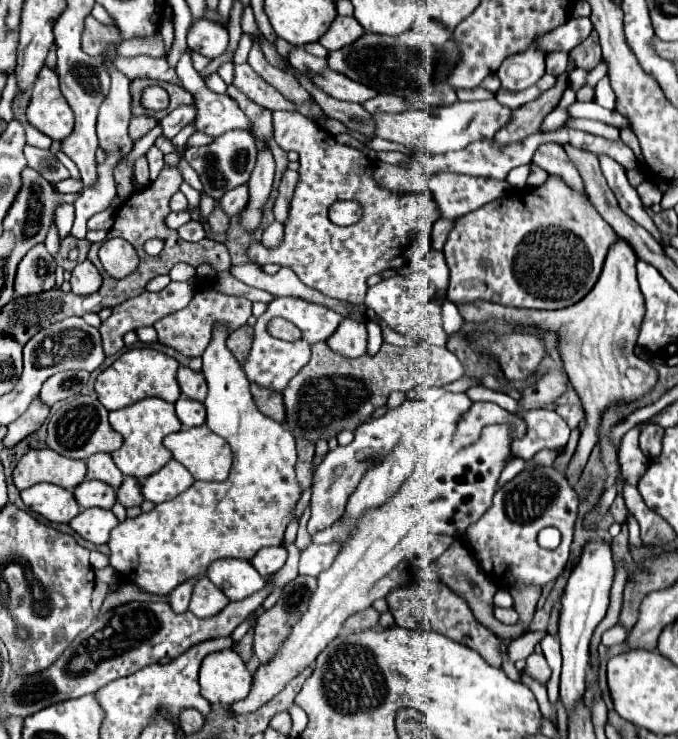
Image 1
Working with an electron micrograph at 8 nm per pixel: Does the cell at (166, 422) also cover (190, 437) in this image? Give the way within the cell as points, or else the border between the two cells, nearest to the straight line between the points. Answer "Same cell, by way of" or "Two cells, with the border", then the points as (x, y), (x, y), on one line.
Two cells, with the border (172, 459), (171, 451), (165, 448), (163, 442), (165, 436), (168, 436), (173, 432), (178, 432), (179, 430), (181, 430), (183, 426)

